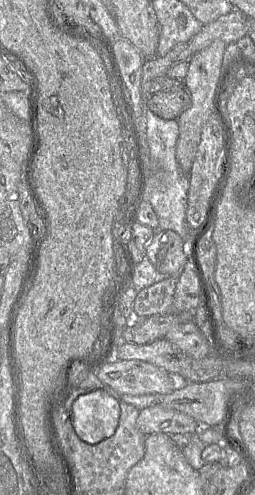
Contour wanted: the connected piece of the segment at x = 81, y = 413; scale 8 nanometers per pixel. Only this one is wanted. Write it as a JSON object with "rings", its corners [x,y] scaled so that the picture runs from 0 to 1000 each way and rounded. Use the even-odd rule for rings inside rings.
{"rings":[[[412,788],[310,798],[278,822],[278,851],[302,881],[373,899],[431,885],[467,857],[467,812]]]}

